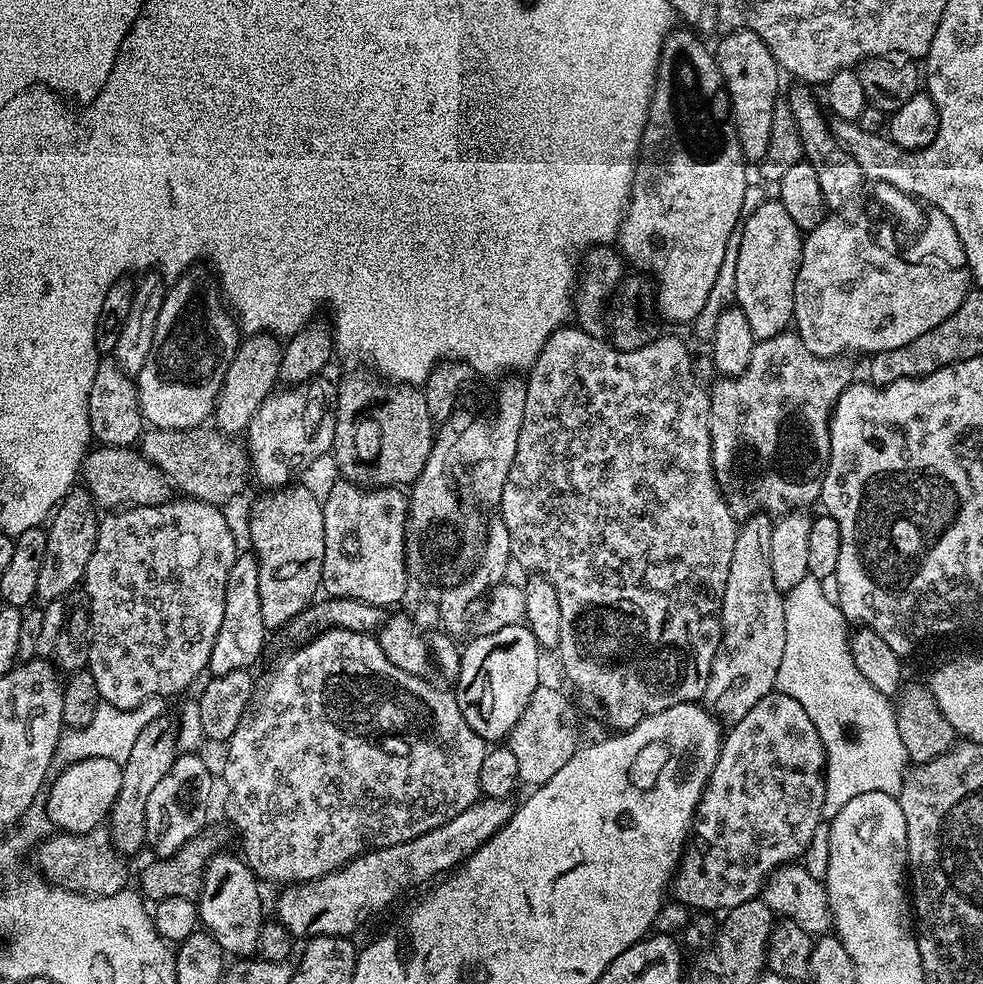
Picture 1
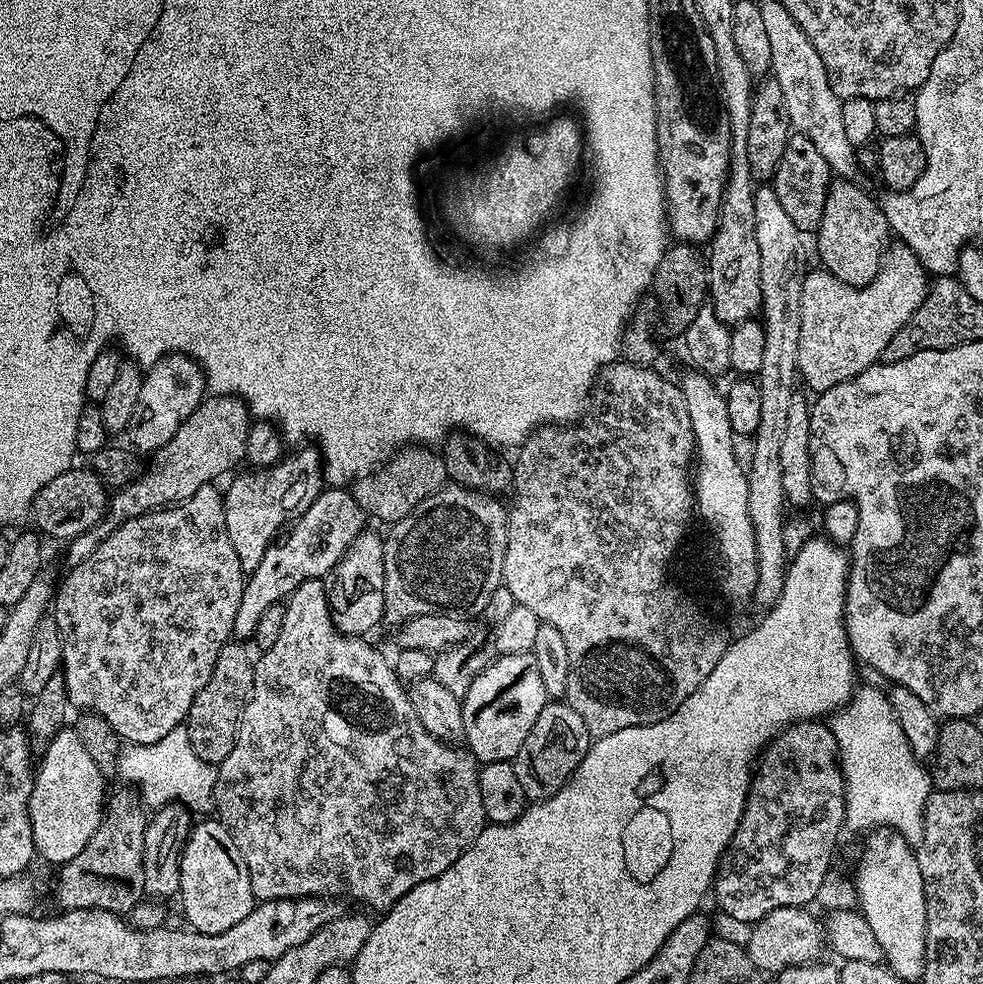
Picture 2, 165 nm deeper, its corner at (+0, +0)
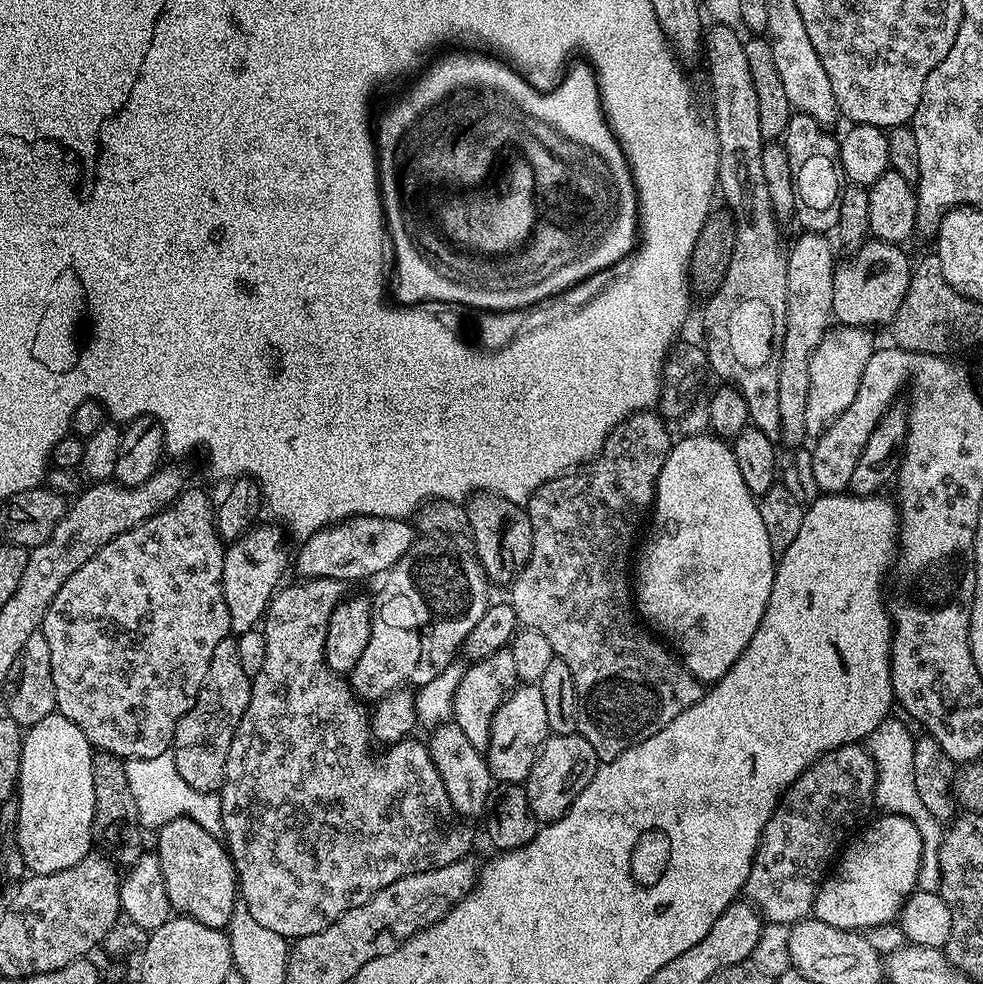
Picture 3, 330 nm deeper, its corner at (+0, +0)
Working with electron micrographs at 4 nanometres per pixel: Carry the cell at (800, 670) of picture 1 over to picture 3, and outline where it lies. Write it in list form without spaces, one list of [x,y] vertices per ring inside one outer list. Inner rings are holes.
[[[889,718],[880,723],[866,741],[868,753],[876,764],[875,807],[894,816],[904,816],[918,826],[918,834],[924,843],[922,862],[918,870],[916,886],[922,892],[939,893],[940,890],[940,842],[942,824],[922,806],[922,798],[918,798],[918,789],[914,787],[914,736],[900,720]]]

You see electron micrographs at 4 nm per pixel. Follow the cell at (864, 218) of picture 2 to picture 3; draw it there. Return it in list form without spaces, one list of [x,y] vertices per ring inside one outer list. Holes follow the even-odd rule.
[[[868,238],[856,252],[847,257],[845,264],[835,265],[833,274],[834,306],[832,315],[841,325],[849,328],[875,329],[875,324],[891,325],[893,318],[898,314],[898,308],[902,306],[902,300],[906,298],[908,287],[912,281],[913,261],[908,261],[908,256],[903,252],[900,244],[886,244],[882,240]]]

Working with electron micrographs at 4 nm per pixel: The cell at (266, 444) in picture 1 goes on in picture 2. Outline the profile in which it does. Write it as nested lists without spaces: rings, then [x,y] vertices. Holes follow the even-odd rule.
[[[300,446],[293,452],[296,452],[293,456],[285,455],[271,468],[253,471],[253,476],[233,475],[232,485],[224,492],[226,534],[234,542],[234,552],[245,574],[256,569],[258,562],[262,562],[262,554],[266,554],[269,544],[281,535],[285,525],[305,512],[326,487],[319,447]]]

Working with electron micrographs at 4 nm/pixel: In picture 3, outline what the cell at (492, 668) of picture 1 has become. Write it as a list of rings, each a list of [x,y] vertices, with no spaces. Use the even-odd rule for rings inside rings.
[[[521,683],[505,698],[492,719],[492,733],[486,749],[486,759],[493,777],[506,784],[523,785],[530,774],[530,766],[534,766],[536,756],[549,735],[546,702],[542,702],[539,683]]]

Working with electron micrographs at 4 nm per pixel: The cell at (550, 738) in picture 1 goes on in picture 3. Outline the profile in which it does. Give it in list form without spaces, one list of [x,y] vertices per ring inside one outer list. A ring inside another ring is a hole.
[[[579,734],[549,735],[536,756],[534,766],[530,766],[530,774],[522,785],[530,802],[530,810],[536,815],[537,821],[541,825],[546,825],[562,818],[562,814],[570,810],[574,798],[578,798],[578,794],[582,794],[582,790],[590,786],[590,778],[594,778],[597,767],[596,751],[586,737]]]

